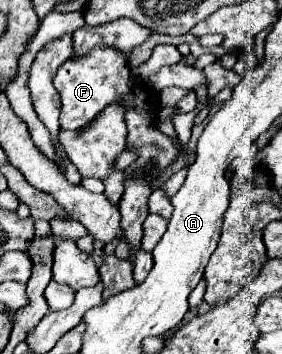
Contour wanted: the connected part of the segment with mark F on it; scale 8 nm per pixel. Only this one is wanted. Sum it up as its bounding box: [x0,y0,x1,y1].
[53,47,179,183]

